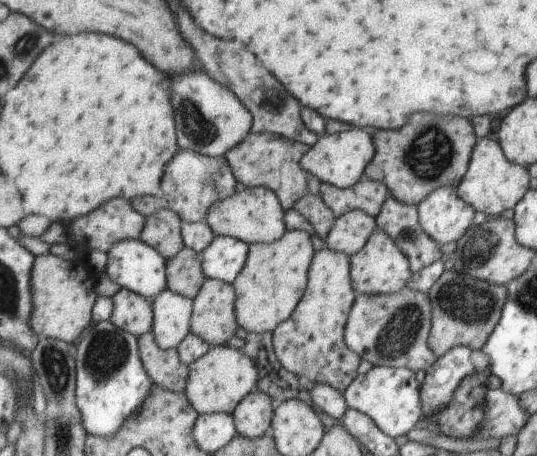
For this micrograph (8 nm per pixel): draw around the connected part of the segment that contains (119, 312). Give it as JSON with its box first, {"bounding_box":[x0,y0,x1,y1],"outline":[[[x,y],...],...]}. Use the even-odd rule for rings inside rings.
{"bounding_box":[110,288,152,336],"outline":[[[120,288],[113,296],[114,310],[110,321],[119,329],[143,336],[152,328],[152,306],[149,299],[131,290]]]}

